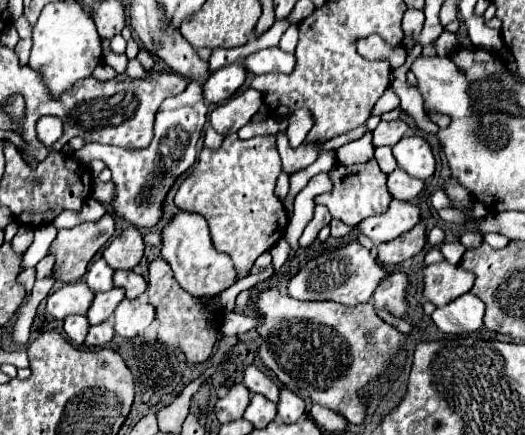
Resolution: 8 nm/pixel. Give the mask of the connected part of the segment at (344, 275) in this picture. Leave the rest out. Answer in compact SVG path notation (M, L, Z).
M351 243L341 249L329 251L313 261L309 261L291 281L289 295L301 301L337 301L343 305L359 305L367 303L381 281L385 271L375 261L375 257L361 243Z

